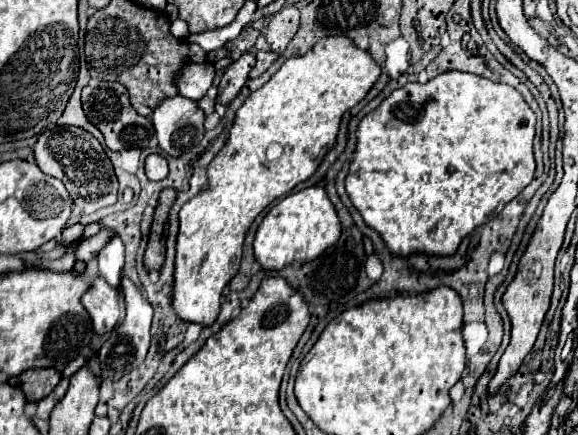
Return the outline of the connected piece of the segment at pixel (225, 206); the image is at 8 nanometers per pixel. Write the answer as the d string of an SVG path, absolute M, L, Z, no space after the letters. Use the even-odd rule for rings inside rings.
M325 36L325 40L319 40L307 54L299 58L289 58L265 86L255 90L245 100L245 104L237 110L227 144L207 168L209 190L203 190L199 196L189 200L179 212L181 224L177 236L173 308L181 320L199 322L203 326L211 326L217 320L223 288L239 272L241 246L255 216L259 216L277 198L289 194L297 184L313 176L325 154L337 142L341 116L367 96L379 76L381 66L369 56L367 50L357 48L351 38ZM273 142L279 142L283 146L283 154L281 158L267 162L265 150Z

